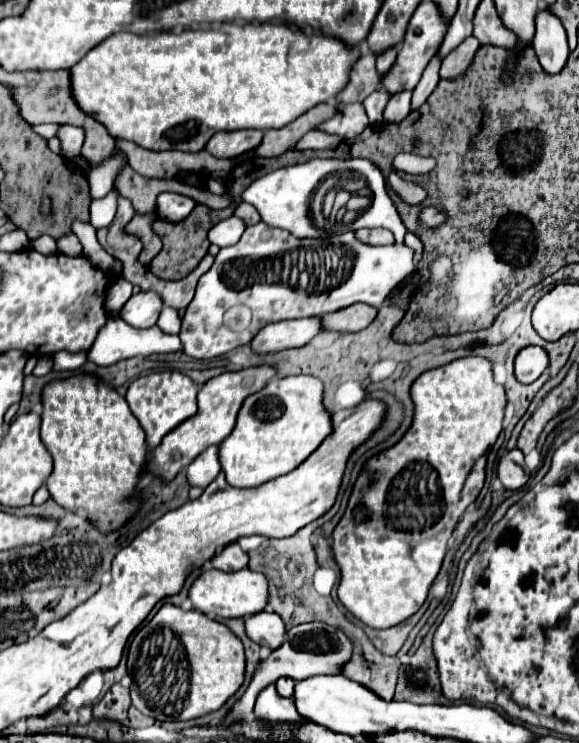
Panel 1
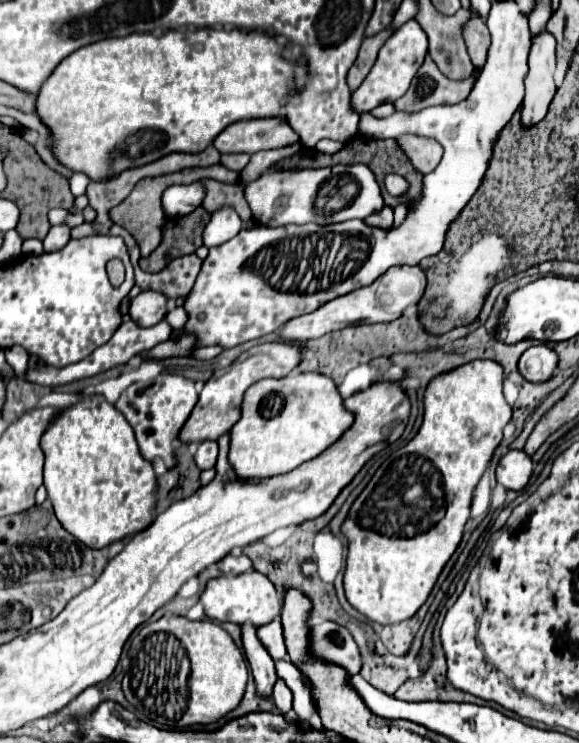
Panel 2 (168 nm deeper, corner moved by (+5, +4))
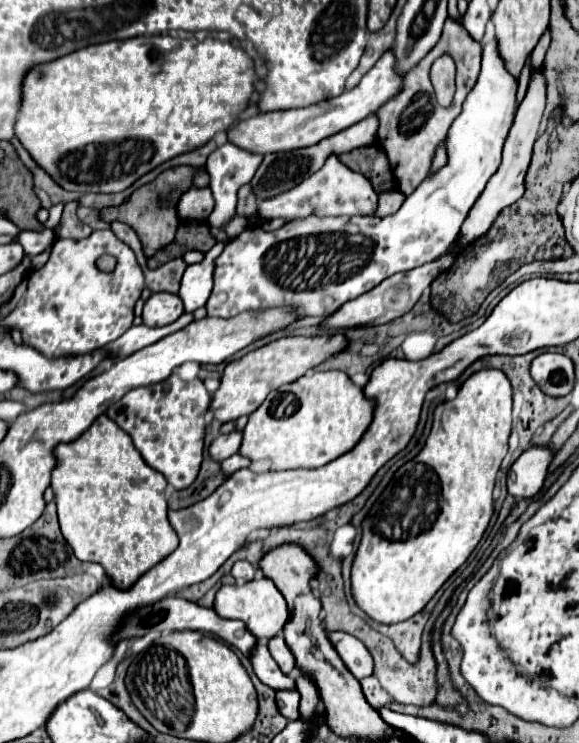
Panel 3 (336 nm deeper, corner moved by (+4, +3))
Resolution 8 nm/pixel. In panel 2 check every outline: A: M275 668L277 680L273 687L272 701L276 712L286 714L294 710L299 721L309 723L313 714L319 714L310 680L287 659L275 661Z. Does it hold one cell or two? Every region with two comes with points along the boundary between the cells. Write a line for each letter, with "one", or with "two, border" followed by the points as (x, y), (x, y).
A: two, border (277, 678), (279, 677), (290, 690), (293, 709)

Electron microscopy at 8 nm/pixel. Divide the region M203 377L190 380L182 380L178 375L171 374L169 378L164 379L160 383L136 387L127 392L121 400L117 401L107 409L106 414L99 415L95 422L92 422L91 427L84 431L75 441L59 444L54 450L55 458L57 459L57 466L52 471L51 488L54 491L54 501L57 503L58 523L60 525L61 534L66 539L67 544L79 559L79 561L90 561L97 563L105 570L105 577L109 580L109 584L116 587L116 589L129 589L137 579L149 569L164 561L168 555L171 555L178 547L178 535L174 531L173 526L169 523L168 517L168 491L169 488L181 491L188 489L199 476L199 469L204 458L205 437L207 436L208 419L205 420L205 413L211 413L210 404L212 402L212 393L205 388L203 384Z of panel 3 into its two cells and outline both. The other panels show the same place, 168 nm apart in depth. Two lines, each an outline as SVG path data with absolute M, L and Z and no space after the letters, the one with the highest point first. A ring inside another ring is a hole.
M171 374L160 383L131 389L106 411L107 417L128 433L145 463L161 473L169 488L176 491L194 484L204 458L209 421L203 415L211 413L212 393L203 383L201 376L185 381Z
M107 414L99 415L75 441L59 444L54 455L57 466L52 471L51 488L57 503L61 534L79 561L90 561L103 567L109 584L116 589L129 589L139 577L177 549L178 535L167 519L167 480L145 463L128 433L116 426Z

